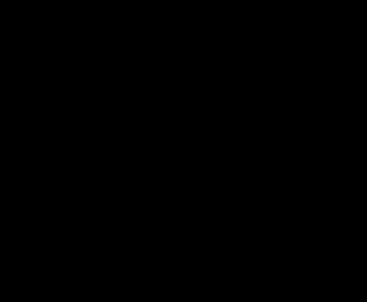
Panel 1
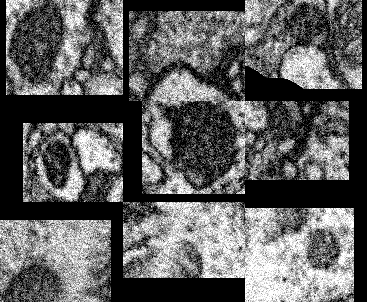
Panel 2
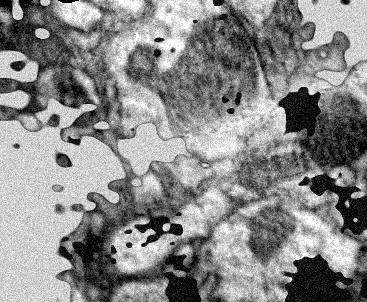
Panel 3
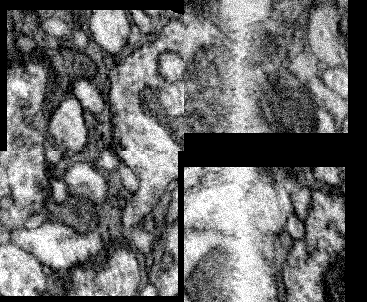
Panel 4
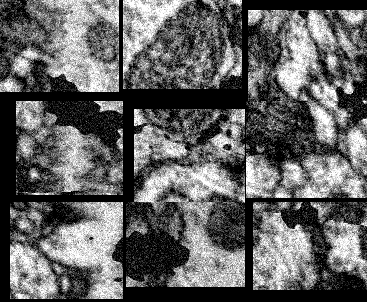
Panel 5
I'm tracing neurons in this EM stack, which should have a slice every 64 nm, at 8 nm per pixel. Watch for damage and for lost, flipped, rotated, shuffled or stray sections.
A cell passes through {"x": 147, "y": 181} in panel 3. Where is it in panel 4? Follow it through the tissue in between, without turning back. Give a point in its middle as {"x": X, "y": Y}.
{"x": 83, "y": 180}

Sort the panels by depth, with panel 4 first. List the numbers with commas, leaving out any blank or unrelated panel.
4, 5, 2, 3

